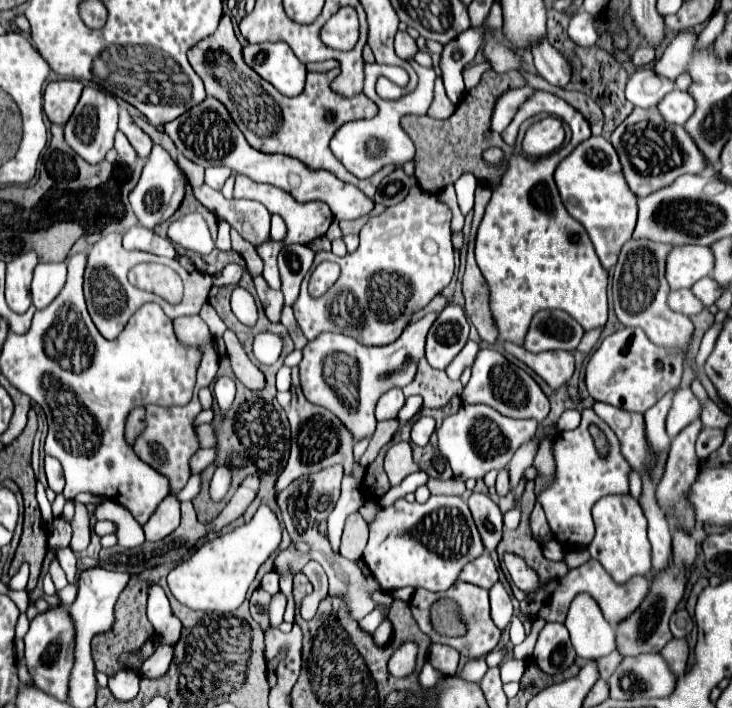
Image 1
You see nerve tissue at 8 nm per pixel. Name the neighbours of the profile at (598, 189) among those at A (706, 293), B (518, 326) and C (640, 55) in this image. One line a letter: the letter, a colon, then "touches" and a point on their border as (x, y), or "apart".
A: apart
B: touches (571, 215)
C: apart

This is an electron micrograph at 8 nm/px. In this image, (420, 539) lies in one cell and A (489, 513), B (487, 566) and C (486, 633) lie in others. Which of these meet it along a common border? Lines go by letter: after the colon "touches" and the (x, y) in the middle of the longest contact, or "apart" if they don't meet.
A: touches (476, 527)
B: touches (467, 563)
C: touches (450, 587)

